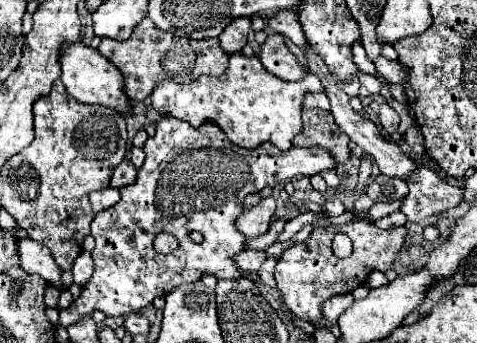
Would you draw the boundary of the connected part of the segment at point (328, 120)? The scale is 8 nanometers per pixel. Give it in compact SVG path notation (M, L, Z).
M305 109L303 111L303 131L293 141L295 147L325 147L333 153L339 165L349 161L349 137L339 131L329 111Z

